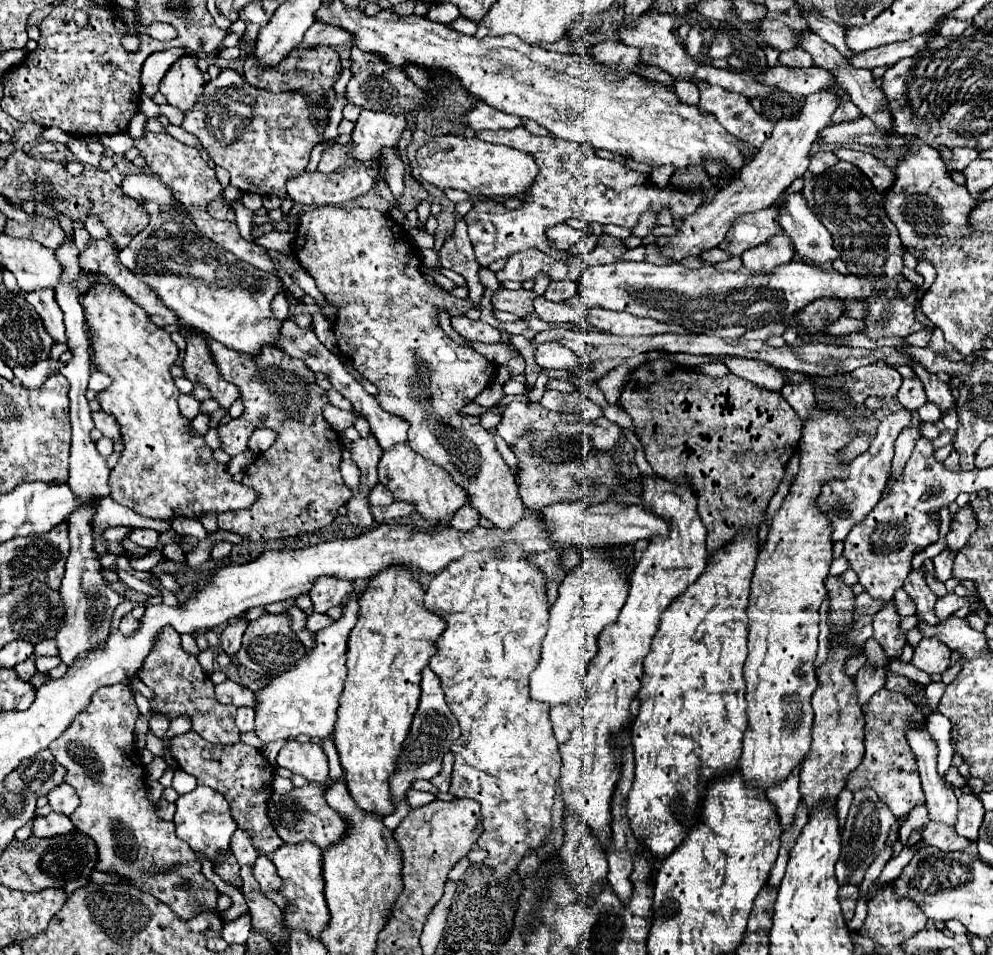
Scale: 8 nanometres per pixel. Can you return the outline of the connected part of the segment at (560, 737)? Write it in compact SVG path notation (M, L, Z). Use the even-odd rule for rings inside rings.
M559 705L559 707L551 707L551 723L557 743L565 743L571 731L579 725L579 719L571 705Z

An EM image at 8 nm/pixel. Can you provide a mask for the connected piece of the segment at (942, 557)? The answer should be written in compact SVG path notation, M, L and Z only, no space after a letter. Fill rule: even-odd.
M943 549L935 559L933 559L933 565L935 565L935 577L937 581L947 581L951 577L951 567L953 567L953 557L955 553Z

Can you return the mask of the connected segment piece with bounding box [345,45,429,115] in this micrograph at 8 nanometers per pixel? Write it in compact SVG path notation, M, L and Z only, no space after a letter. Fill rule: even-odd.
M353 45L351 61L353 61L353 65L351 65L353 77L347 83L347 91L345 91L349 103L355 103L355 105L367 107L367 109L381 109L381 111L395 115L395 113L409 113L417 105L429 101L429 97L401 69L387 65L387 61L381 59L379 55L365 53L357 45Z

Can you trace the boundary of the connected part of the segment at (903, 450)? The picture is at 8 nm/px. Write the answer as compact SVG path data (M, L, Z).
M907 427L899 433L899 439L895 441L895 457L893 457L893 465L891 465L891 477L899 475L903 471L919 437L921 437L919 427Z

